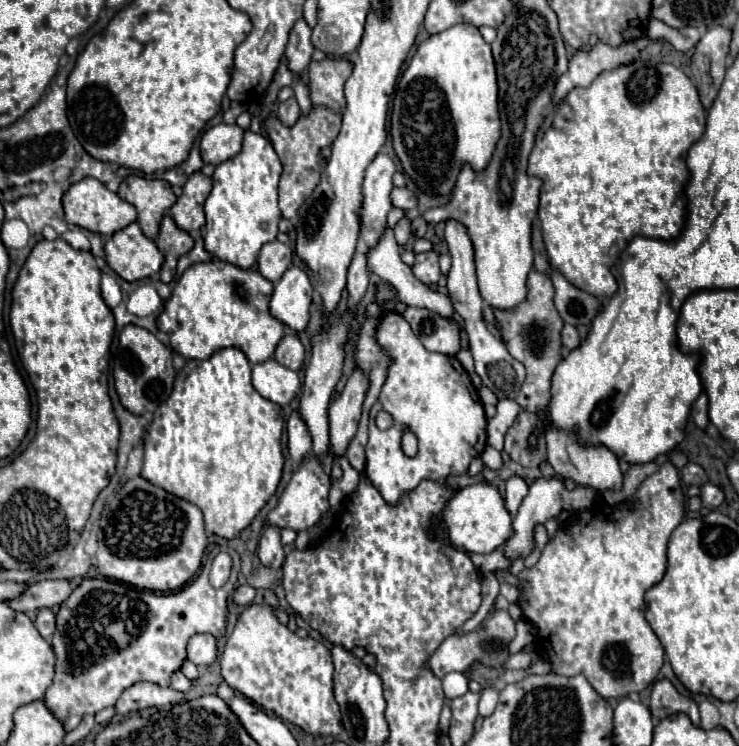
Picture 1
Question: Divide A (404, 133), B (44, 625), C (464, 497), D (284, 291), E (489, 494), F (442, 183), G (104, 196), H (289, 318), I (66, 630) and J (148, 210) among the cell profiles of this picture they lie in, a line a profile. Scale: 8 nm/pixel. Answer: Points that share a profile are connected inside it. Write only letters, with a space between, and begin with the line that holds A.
A F
B
C E
D H
G
I
J

